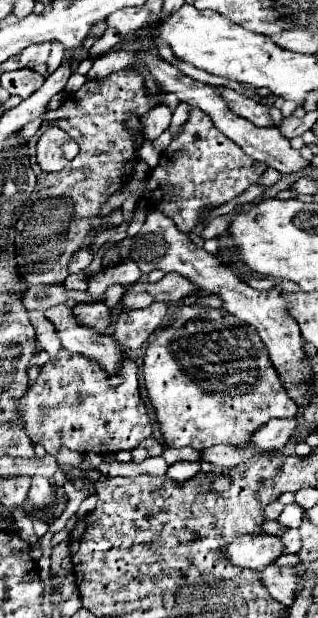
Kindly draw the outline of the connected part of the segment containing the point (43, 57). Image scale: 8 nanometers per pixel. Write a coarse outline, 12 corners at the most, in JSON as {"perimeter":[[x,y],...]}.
{"perimeter":[[50,42],[32,44],[18,54],[20,66],[46,62]]}

